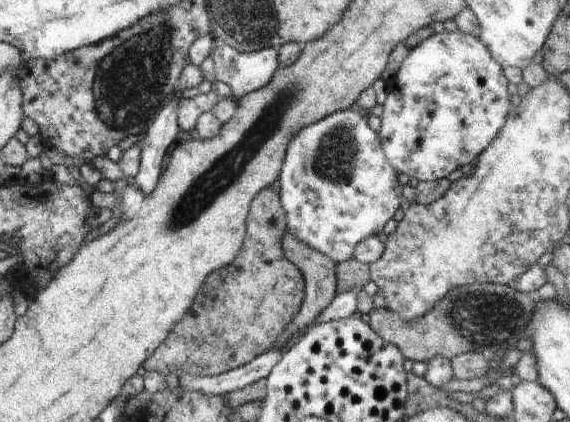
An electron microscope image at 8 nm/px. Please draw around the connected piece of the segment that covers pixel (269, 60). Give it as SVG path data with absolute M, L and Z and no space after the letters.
M216 42L211 55L215 81L229 85L232 97L237 100L265 87L280 66L278 50L275 48L240 52L227 44Z

